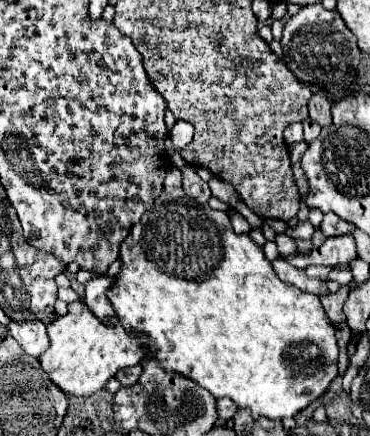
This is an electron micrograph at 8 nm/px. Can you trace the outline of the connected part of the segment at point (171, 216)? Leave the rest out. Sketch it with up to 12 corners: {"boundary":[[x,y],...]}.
{"boundary":[[180,169],[108,299],[146,357],[254,419],[338,377],[320,297]]}

